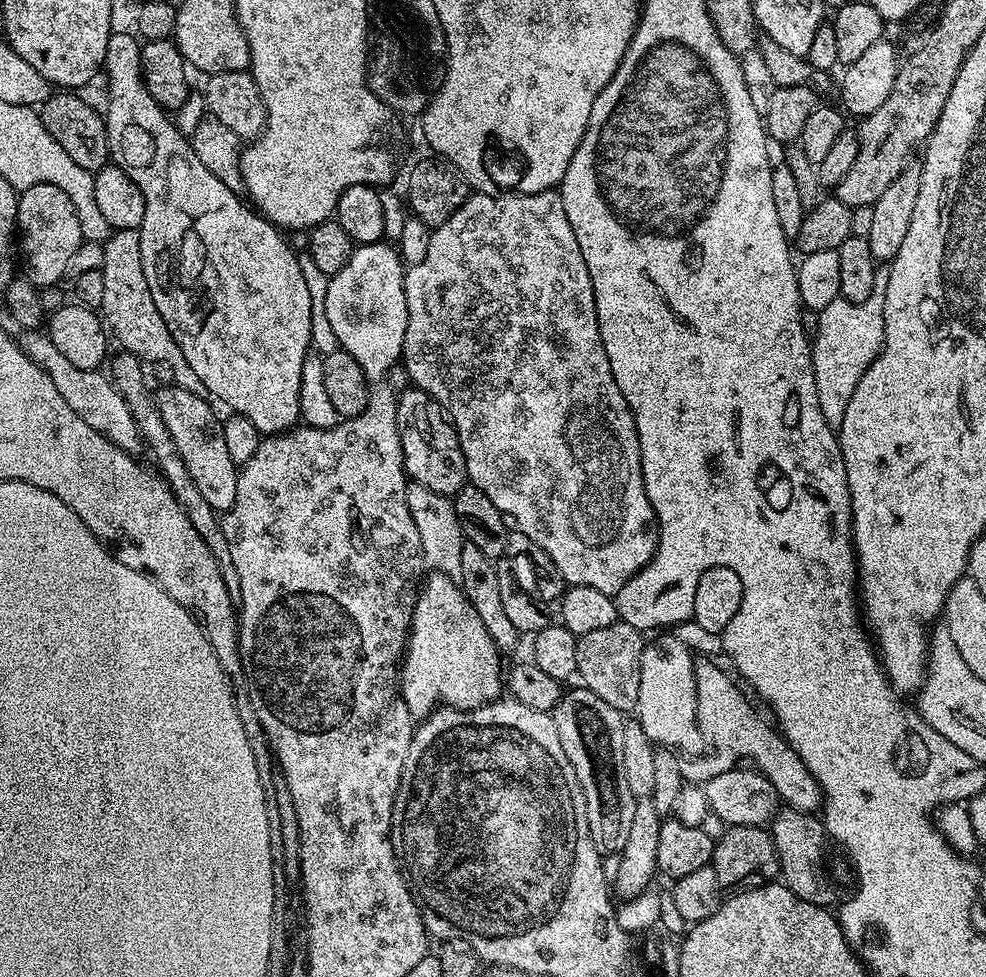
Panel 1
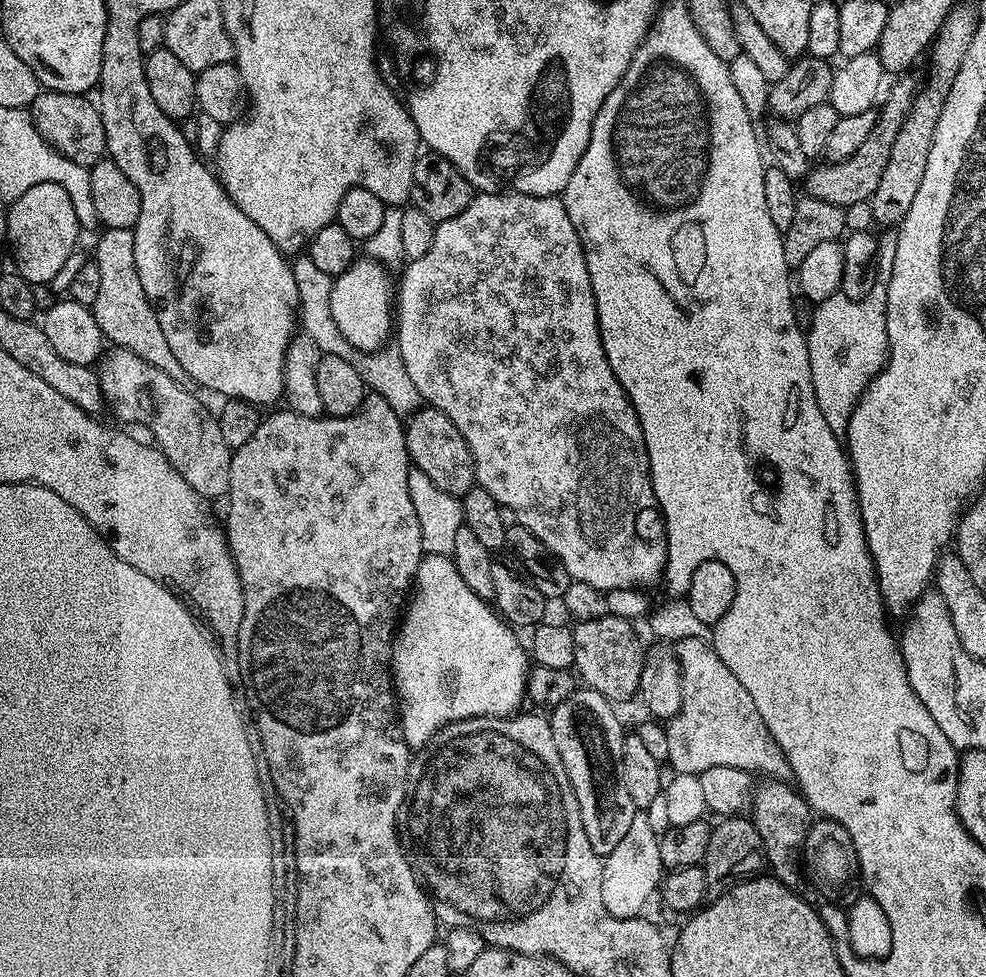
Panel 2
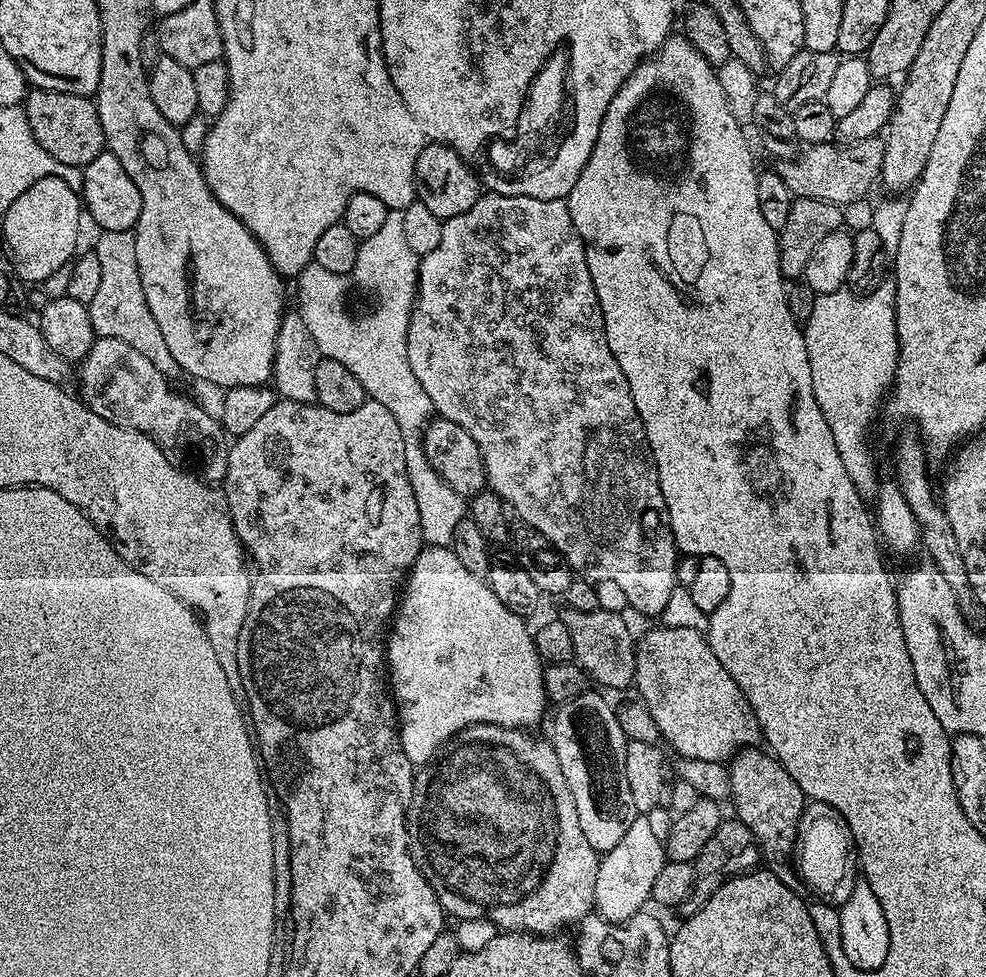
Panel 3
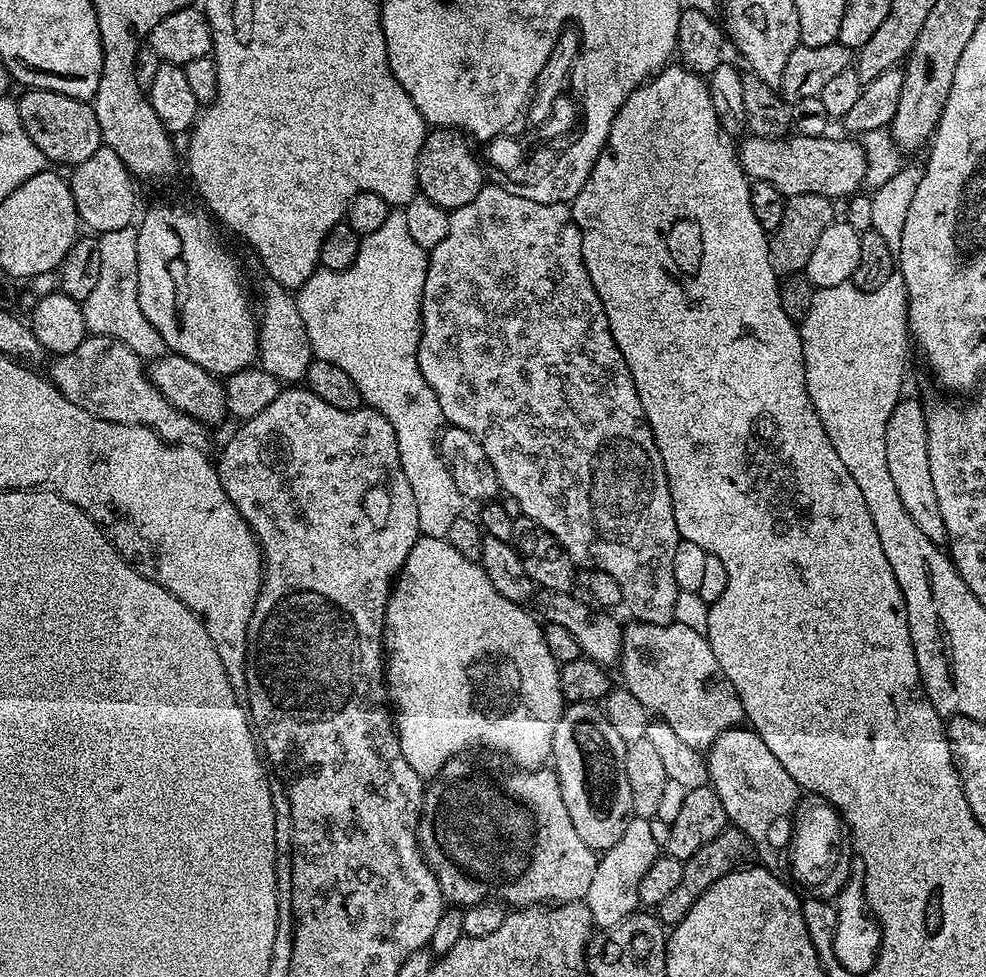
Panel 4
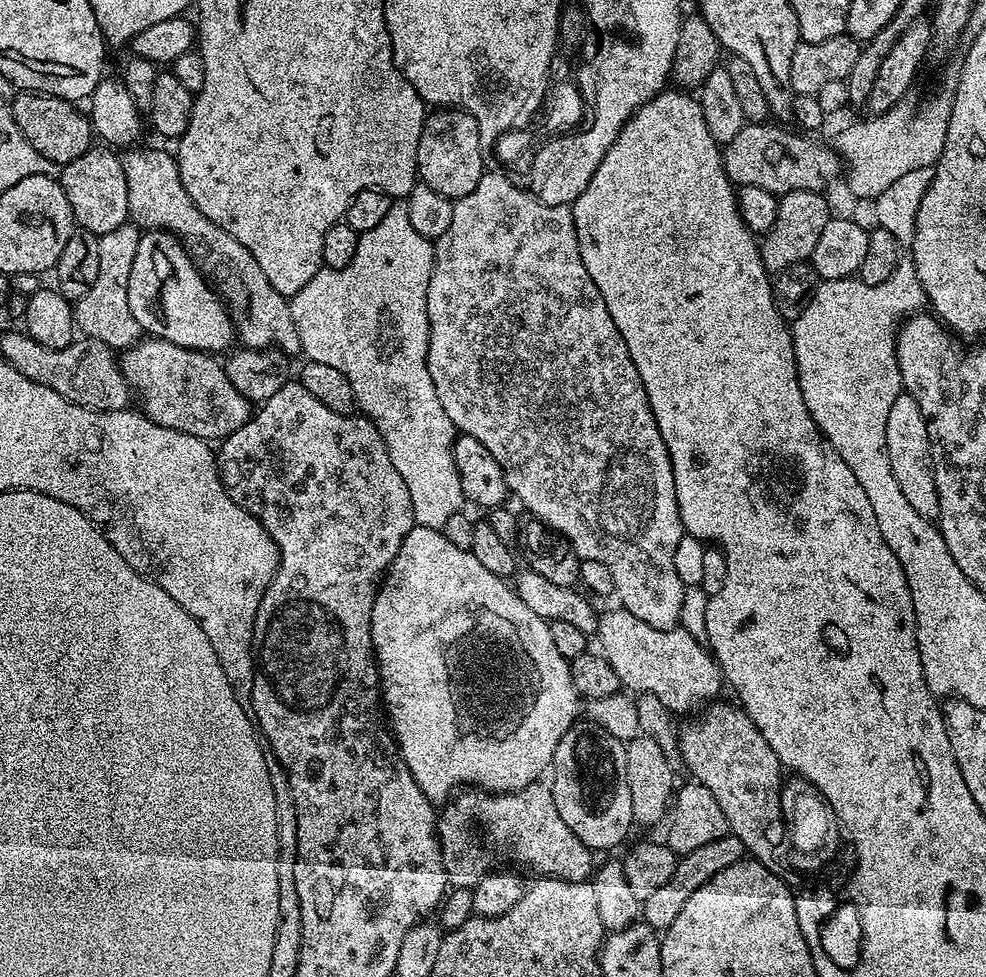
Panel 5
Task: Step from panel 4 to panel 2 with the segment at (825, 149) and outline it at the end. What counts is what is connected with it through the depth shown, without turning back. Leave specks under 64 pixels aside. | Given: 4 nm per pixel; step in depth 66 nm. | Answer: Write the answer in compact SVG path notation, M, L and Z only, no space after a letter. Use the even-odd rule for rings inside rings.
M904 74L892 88L884 109L879 109L878 119L874 130L870 130L870 138L862 142L858 154L846 158L841 164L831 162L821 163L821 168L813 167L803 181L802 188L805 193L822 202L837 204L838 207L846 209L852 203L871 201L874 190L878 190L878 182L882 182L882 174L886 170L886 164L890 162L890 152L894 150L894 142L898 138L898 130L902 126L904 117L912 108L912 99L916 97L918 84L911 80L911 75Z

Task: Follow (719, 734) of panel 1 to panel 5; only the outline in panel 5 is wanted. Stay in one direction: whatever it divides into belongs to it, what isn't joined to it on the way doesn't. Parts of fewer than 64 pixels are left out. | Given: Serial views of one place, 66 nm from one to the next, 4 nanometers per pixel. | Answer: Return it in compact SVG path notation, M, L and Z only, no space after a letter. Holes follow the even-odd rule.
M616 606L613 612L599 617L595 635L600 636L599 651L614 666L621 685L633 688L628 690L636 694L654 694L673 714L699 709L719 697L722 673L716 657L681 626L654 630L642 618L634 618L623 606Z

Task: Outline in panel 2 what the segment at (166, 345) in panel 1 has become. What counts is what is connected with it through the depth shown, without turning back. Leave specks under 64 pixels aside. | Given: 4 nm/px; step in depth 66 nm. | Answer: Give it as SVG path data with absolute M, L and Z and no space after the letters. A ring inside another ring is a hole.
M114 227L103 229L101 233L95 250L92 250L93 261L101 275L101 288L90 306L99 329L111 345L124 347L138 354L144 361L169 375L174 382L184 388L192 388L192 379L186 373L184 364L171 351L157 312L146 298L144 284L138 277L135 231L131 228Z

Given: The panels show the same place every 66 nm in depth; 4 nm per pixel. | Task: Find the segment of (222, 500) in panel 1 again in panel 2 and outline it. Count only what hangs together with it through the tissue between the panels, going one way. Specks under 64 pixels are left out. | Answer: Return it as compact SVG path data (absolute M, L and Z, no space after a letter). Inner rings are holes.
M112 346L103 353L98 375L105 405L110 412L112 408L121 425L141 424L149 428L155 447L199 496L209 502L215 502L219 496L220 499L227 497L233 449L228 448L222 438L217 413L211 412L195 396L192 388L184 388L174 382L157 366L152 366L124 347Z

